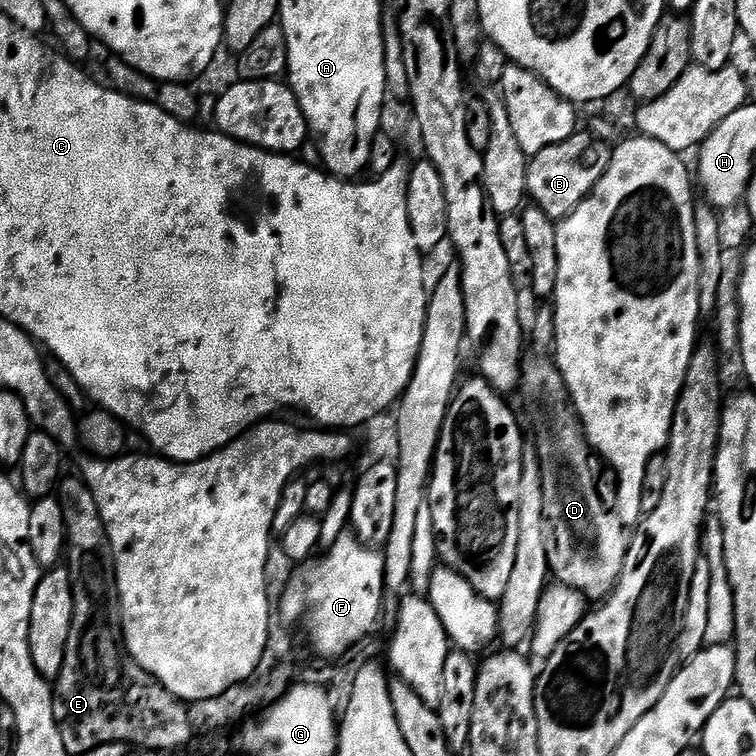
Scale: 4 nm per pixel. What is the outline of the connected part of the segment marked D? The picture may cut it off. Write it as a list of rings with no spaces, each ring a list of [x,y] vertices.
[[[536,354],[523,361],[520,366],[519,395],[524,395],[524,412],[528,415],[526,428],[532,431],[530,444],[540,464],[542,478],[542,514],[544,515],[544,537],[548,555],[548,571],[559,583],[578,590],[589,601],[600,602],[616,587],[624,559],[628,553],[629,541],[624,540],[625,525],[616,517],[615,511],[604,509],[600,496],[596,493],[596,484],[592,481],[592,468],[588,465],[590,445],[580,425],[580,416],[572,404],[572,396],[564,381],[564,375],[551,359],[544,354]]]

